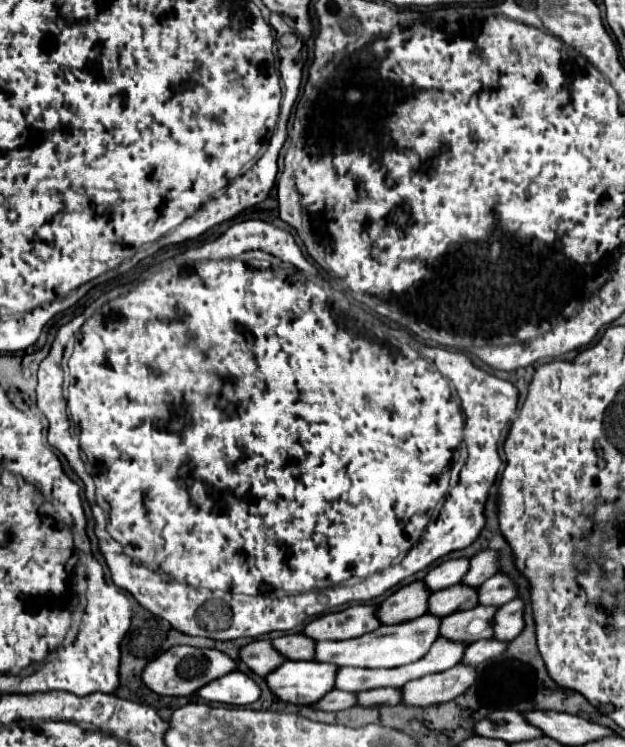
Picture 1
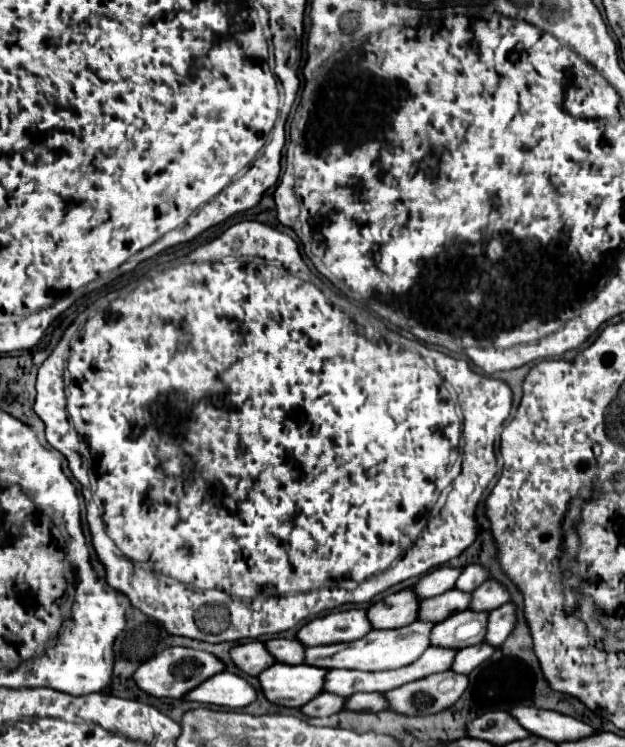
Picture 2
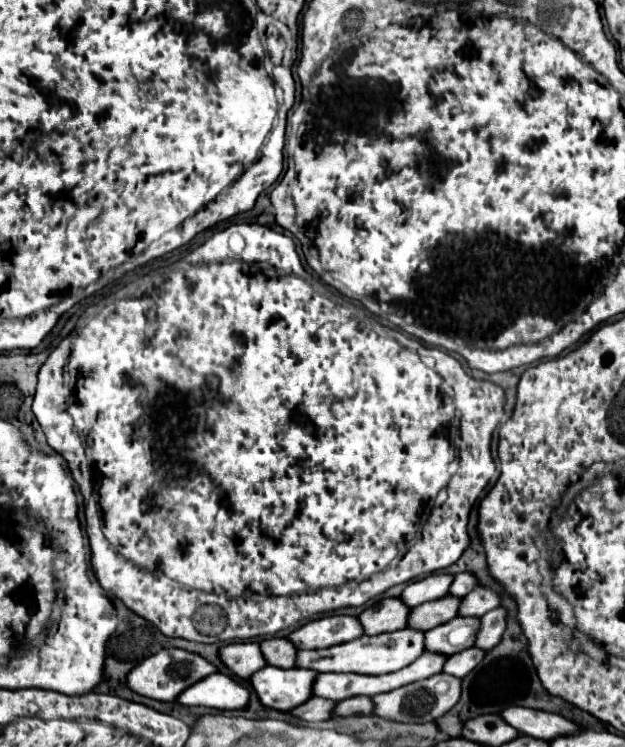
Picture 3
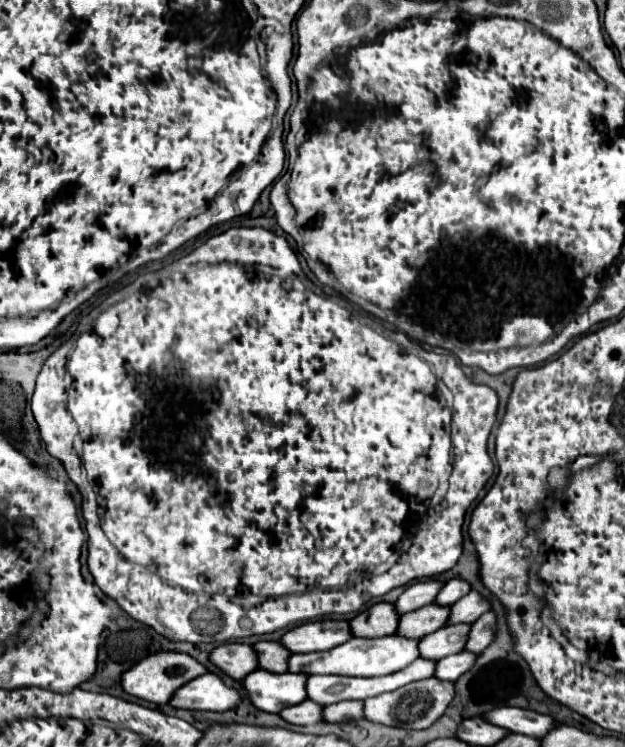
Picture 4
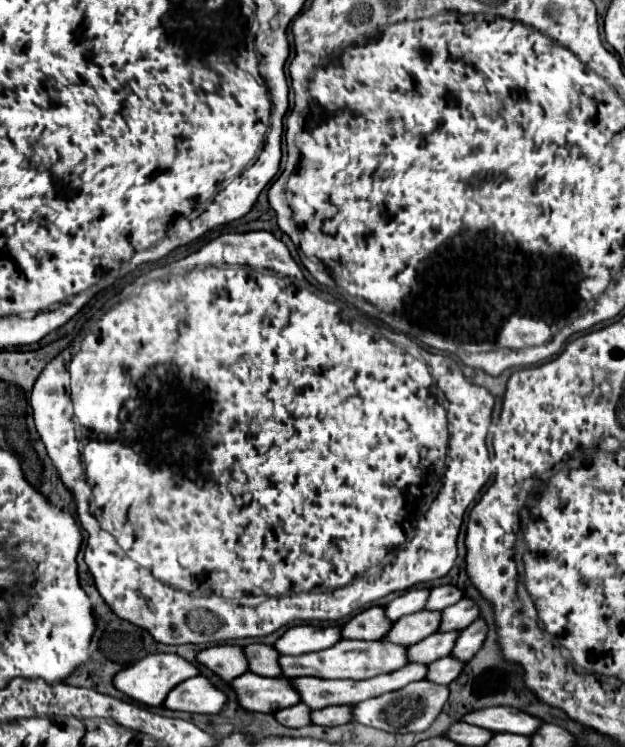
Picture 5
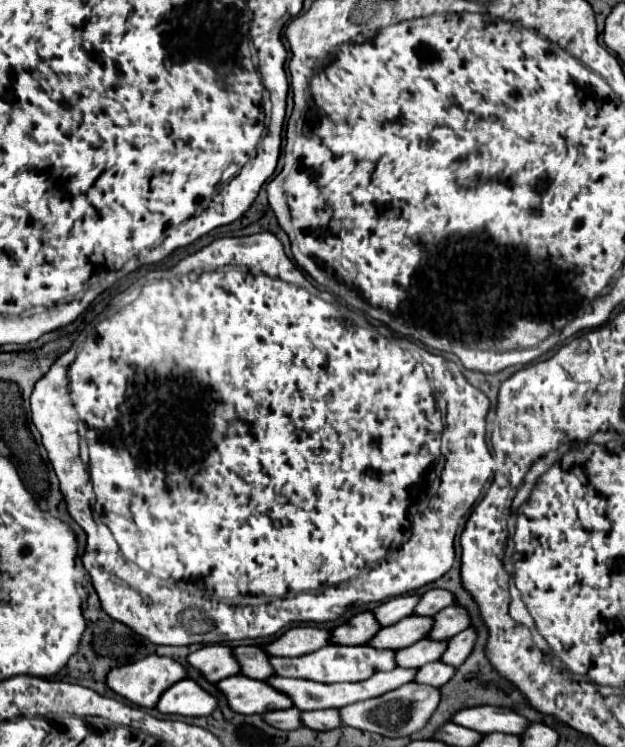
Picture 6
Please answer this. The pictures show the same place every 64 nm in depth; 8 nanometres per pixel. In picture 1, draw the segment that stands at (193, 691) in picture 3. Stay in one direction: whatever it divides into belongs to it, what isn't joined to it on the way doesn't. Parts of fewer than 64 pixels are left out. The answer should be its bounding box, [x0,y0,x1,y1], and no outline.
[196,672,260,706]

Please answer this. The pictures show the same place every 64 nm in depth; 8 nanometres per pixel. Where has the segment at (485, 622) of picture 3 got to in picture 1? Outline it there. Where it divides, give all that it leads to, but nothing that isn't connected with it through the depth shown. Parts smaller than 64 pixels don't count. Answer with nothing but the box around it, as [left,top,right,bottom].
[494,598,524,642]

